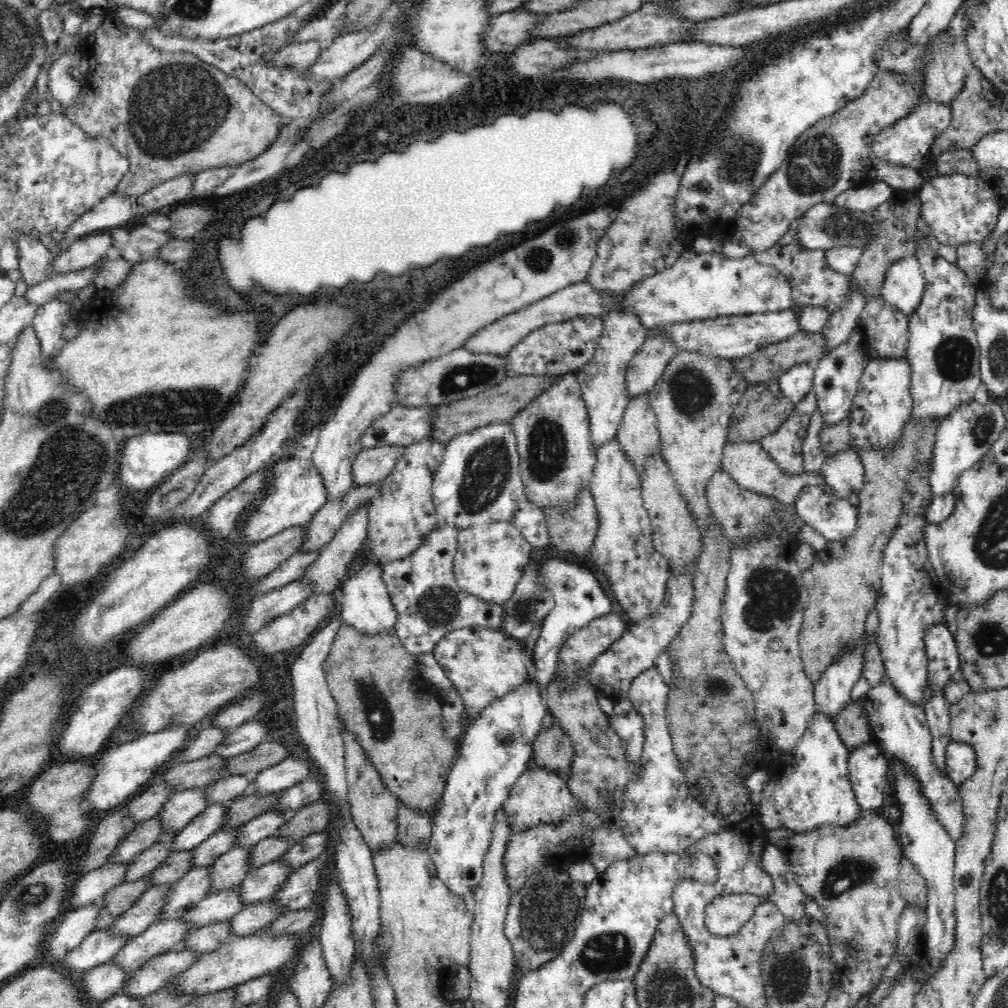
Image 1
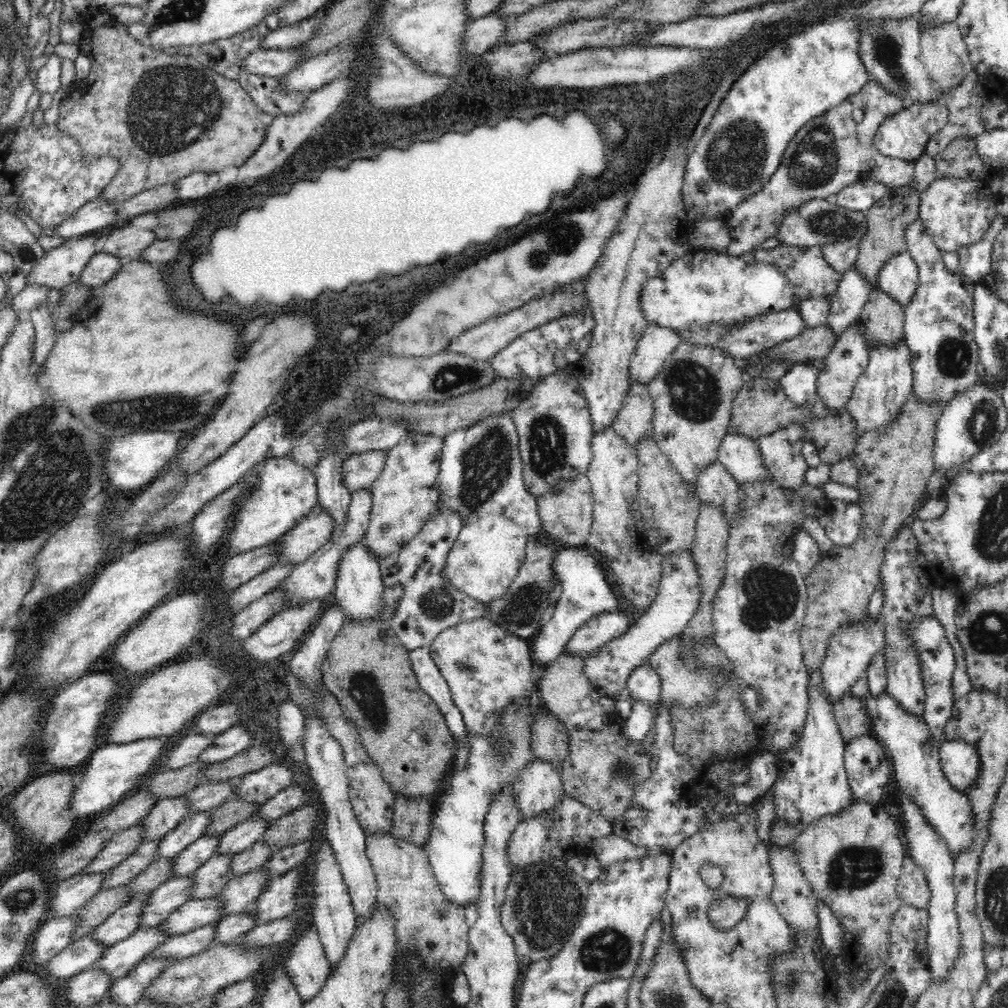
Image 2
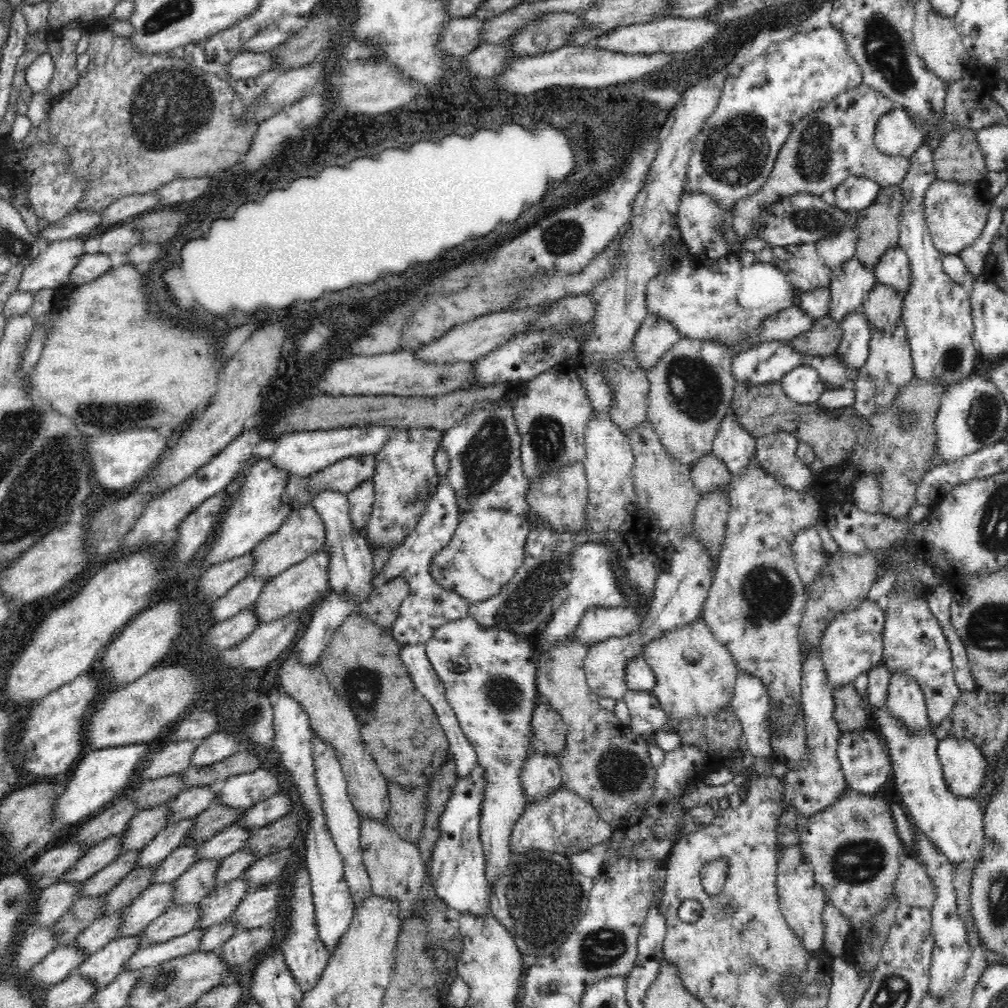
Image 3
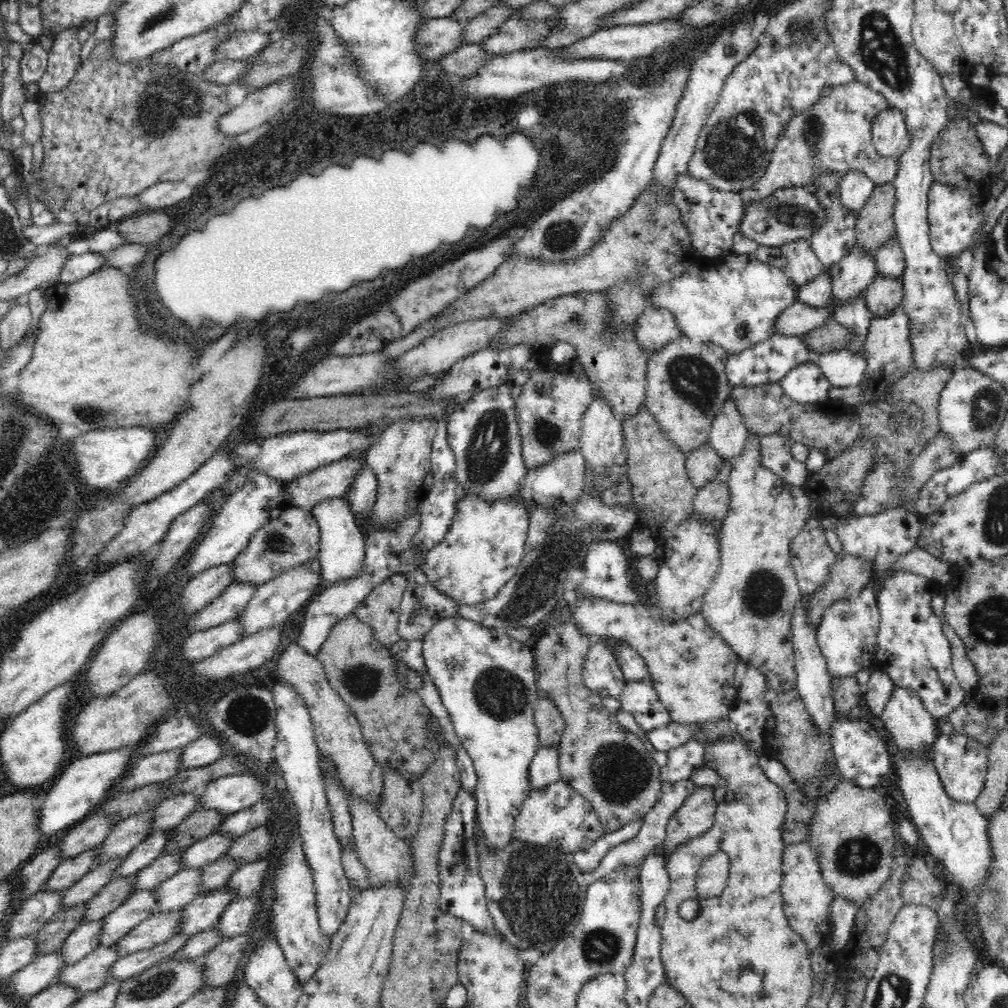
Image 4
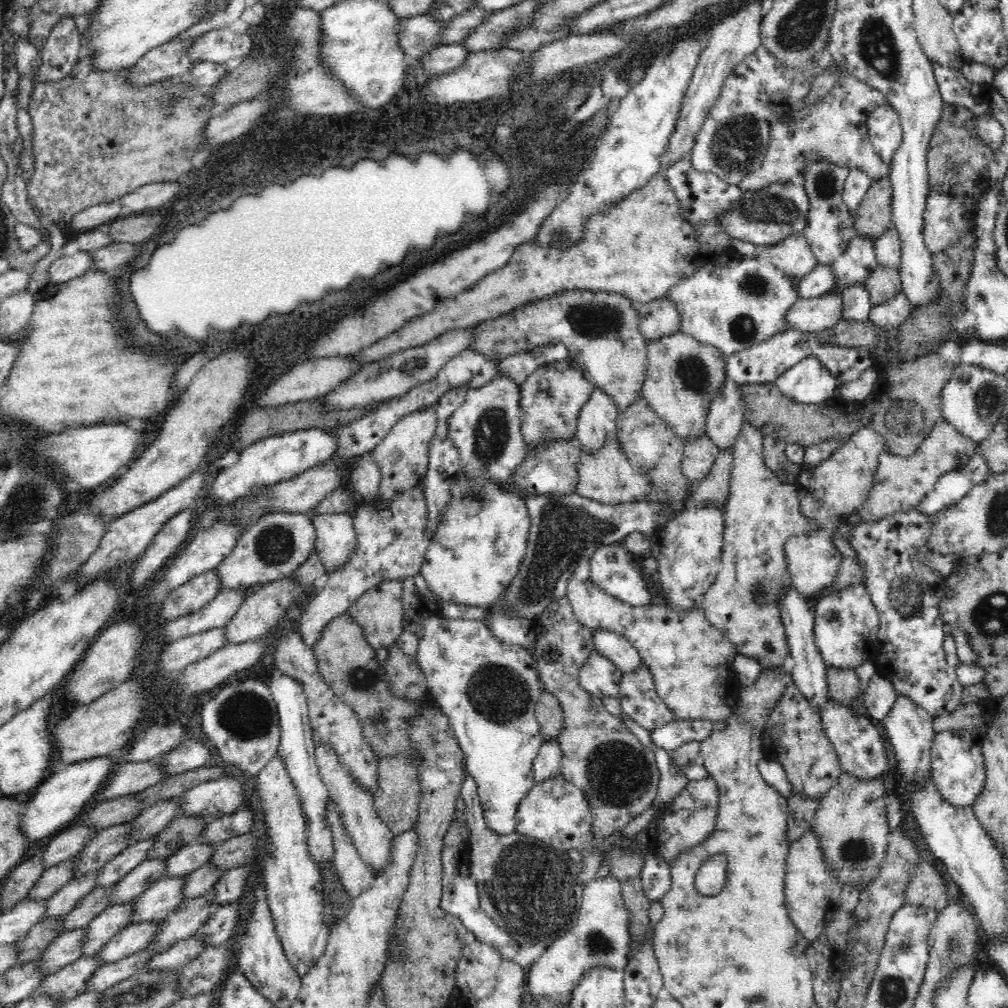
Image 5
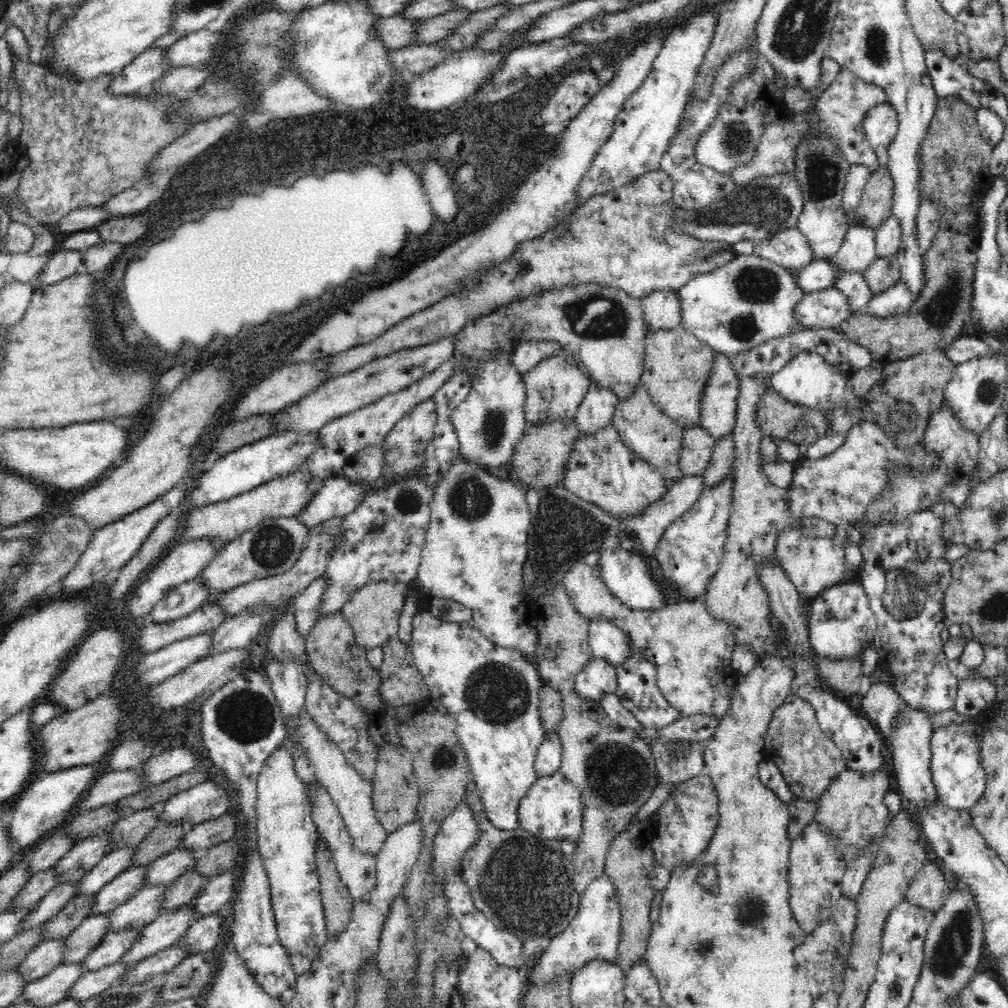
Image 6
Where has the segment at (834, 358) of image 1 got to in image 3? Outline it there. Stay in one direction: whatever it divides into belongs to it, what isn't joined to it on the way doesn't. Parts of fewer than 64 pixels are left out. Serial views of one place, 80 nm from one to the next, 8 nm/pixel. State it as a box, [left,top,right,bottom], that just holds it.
[836,308,870,371]

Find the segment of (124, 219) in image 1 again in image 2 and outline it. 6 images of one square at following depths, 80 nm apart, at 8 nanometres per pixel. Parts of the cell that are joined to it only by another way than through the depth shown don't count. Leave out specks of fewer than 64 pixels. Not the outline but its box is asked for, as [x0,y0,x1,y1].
[53,198,118,239]

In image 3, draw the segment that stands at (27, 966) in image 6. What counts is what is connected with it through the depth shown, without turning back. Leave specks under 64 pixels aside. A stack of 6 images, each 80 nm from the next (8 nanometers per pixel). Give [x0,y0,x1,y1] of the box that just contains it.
[75,910,122,955]

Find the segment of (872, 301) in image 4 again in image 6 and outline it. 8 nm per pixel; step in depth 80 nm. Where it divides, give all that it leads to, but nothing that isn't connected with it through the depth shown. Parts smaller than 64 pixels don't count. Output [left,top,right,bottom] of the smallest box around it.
[863,257,901,294]

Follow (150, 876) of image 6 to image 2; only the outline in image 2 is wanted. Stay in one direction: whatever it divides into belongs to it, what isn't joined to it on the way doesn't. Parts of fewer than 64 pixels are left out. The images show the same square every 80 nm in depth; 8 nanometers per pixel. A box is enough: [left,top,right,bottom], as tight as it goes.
[215,817,270,854]

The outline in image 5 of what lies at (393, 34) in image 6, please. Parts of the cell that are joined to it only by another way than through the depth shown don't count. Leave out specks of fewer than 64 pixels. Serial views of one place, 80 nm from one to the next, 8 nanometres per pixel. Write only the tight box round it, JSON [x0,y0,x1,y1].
[397,14,442,61]

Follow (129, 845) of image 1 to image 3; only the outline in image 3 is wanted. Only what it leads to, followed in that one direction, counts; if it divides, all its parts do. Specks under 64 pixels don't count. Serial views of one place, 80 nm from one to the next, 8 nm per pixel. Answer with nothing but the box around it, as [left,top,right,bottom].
[60,834,123,883]

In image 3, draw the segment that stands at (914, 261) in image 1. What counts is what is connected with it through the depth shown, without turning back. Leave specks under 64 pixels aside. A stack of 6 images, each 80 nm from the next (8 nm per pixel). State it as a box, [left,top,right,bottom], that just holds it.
[875,246,910,293]

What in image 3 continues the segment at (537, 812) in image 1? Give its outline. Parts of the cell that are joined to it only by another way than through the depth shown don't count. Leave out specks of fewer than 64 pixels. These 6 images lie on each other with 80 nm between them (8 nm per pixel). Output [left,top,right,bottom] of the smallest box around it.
[520,751,562,803]

